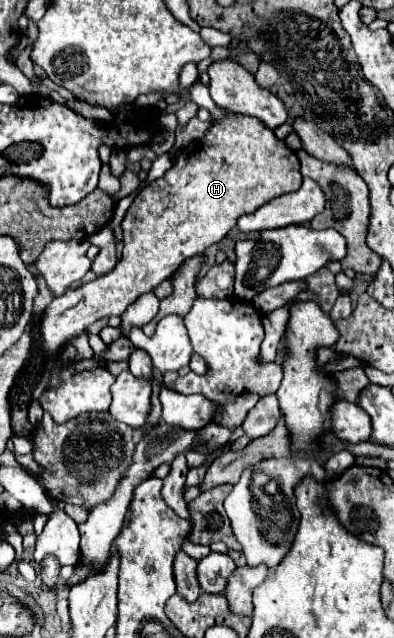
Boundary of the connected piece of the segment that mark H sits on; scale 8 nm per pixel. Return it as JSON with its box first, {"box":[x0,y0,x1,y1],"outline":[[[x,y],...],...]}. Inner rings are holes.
{"box":[33,114,303,400],"outline":[[[231,114],[223,118],[221,122],[213,122],[201,140],[191,142],[187,148],[183,148],[177,154],[171,170],[167,170],[165,176],[145,184],[135,196],[131,208],[127,210],[123,218],[123,234],[125,234],[123,244],[127,246],[123,246],[123,256],[119,264],[115,266],[115,270],[111,270],[107,276],[95,278],[89,284],[83,284],[77,290],[65,292],[61,298],[55,298],[47,306],[43,322],[41,322],[41,340],[43,340],[43,350],[49,354],[49,364],[46,364],[43,378],[33,391],[33,399],[37,400],[47,388],[51,368],[53,368],[53,356],[67,340],[79,336],[85,328],[89,328],[99,318],[121,316],[127,310],[127,306],[135,302],[137,296],[151,292],[163,280],[171,278],[173,272],[185,260],[205,252],[211,244],[217,244],[237,224],[239,216],[253,214],[271,198],[295,192],[301,180],[303,176],[299,170],[297,152],[287,148],[285,140],[279,140],[273,134],[273,130],[267,128],[255,116]]]}

